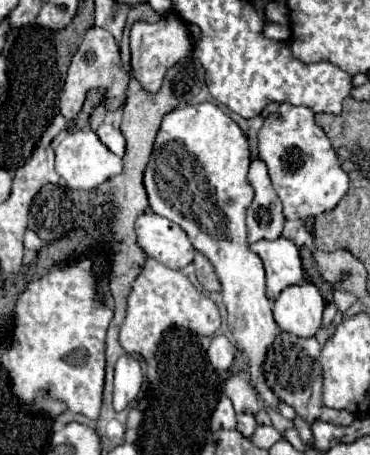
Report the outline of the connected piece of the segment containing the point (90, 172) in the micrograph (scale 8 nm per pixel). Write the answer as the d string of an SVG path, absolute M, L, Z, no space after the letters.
M85 127L81 131L69 133L57 147L57 157L55 157L55 171L63 177L63 181L71 189L85 189L91 191L105 183L107 179L119 175L123 171L123 159L111 153L97 137L97 133L91 127Z

